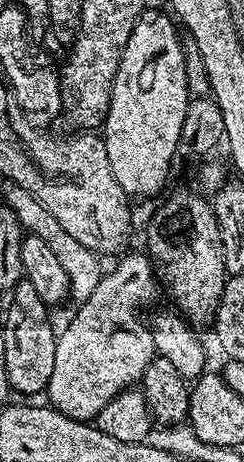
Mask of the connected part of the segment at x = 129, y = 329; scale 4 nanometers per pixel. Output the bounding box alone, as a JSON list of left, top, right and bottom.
[45,250,161,422]

